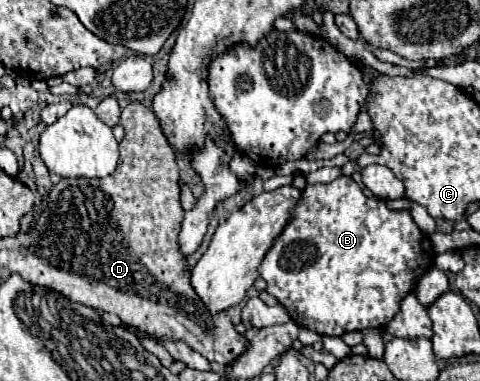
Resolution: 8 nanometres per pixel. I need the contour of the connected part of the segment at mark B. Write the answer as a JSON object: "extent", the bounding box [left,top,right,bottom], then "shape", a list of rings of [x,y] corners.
{"extent":[258,175,434,337],"shape":[[[340,175],[332,183],[308,185],[302,191],[290,221],[266,253],[258,273],[266,281],[266,291],[286,307],[300,327],[316,331],[318,335],[340,337],[348,331],[384,329],[388,321],[396,317],[400,301],[412,293],[420,277],[434,267],[434,257],[430,239],[418,229],[406,209],[388,209],[384,199],[366,197],[352,177]]]}

